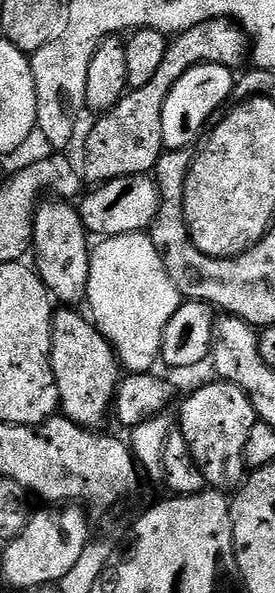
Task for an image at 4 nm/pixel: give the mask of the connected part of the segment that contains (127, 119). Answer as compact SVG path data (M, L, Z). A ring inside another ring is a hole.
M211 19L186 29L169 42L166 57L162 57L162 66L150 85L133 87L114 105L114 109L103 112L88 135L88 144L84 147L82 175L92 185L108 183L118 177L146 175L157 170L160 156L166 148L162 141L162 105L170 97L170 89L190 69L203 63L213 63L223 67L240 69L250 55L250 40L240 28L239 23L230 19ZM240 67L240 68L239 68Z

